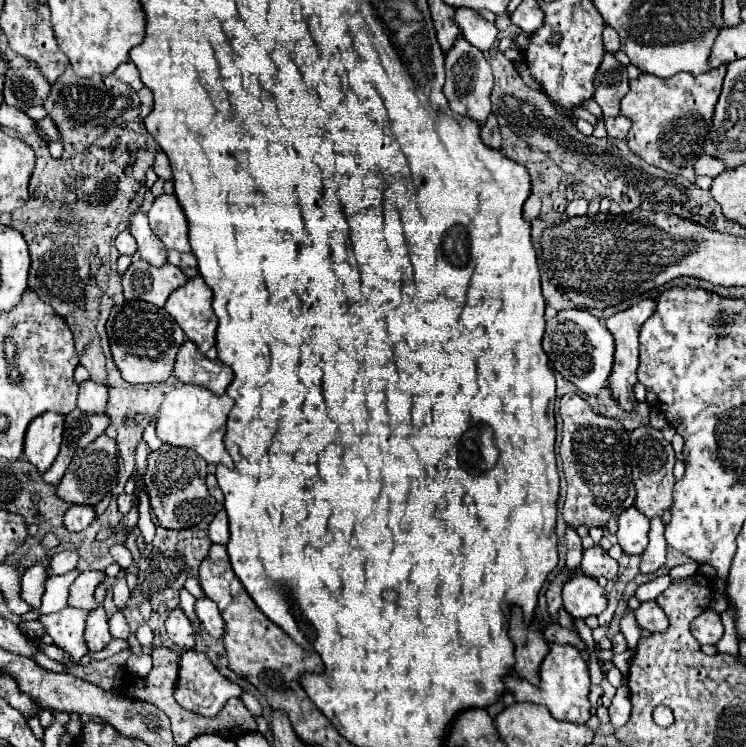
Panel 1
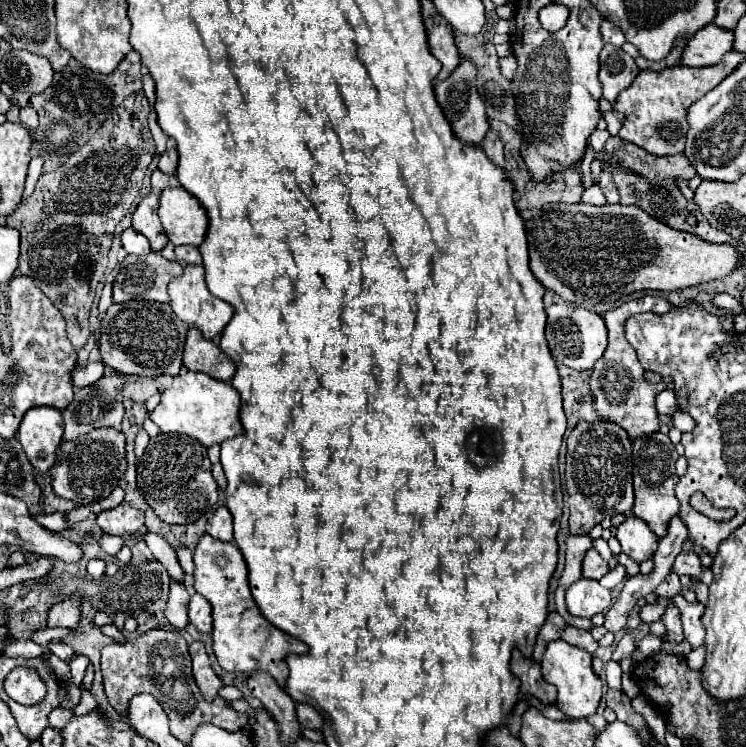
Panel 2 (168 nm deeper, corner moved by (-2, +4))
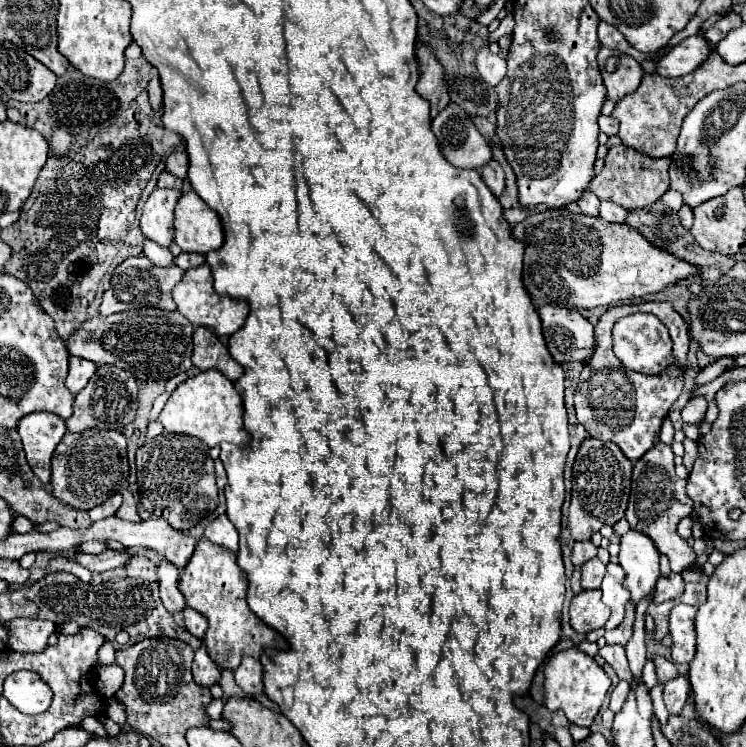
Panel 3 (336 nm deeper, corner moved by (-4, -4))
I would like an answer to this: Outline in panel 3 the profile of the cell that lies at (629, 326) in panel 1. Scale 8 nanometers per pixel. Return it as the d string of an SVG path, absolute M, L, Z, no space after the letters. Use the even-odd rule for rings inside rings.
M640 302L640 304L630 304L630 306L608 308L602 314L600 322L594 326L594 336L596 336L594 352L582 370L576 392L574 392L576 418L592 438L614 442L628 460L636 462L642 458L642 454L646 450L650 450L654 446L652 440L654 440L656 432L660 430L666 410L672 408L672 404L678 400L678 396L684 388L684 372L688 368L686 354L688 354L688 344L690 344L688 326L686 326L684 318L672 308L672 304ZM634 312L648 312L648 314L658 316L670 332L670 338L674 342L674 364L670 364L666 368L664 376L646 376L640 372L624 372L622 364L618 364L618 358L614 356L614 352L610 348L610 332L612 332L614 322L620 316L628 316Z

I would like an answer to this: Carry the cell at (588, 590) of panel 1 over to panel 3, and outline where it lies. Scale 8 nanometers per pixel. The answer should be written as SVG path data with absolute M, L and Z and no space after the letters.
M582 590L570 604L570 626L578 634L602 628L610 618L610 608L600 600L600 590Z

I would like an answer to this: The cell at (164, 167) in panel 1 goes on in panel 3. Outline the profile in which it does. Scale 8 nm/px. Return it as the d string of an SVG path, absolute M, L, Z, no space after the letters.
M172 152L168 156L168 160L166 160L166 170L172 172L174 176L186 180L186 176L188 176L188 164L190 162L188 162L188 154L186 152Z

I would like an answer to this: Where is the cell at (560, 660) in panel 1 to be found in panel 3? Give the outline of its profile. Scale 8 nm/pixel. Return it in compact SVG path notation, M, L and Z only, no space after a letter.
M572 646L572 648L562 650L562 652L554 654L552 658L548 658L548 662L544 666L544 676L546 676L546 682L544 682L546 708L550 712L562 710L566 714L566 718L576 726L590 726L610 688L610 678L602 670L602 666L598 666L592 656L588 656L582 650L578 650L576 646Z

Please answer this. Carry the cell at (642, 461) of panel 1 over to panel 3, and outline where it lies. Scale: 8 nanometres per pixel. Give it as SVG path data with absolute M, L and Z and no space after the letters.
M658 442L634 464L632 492L626 508L626 520L630 522L632 530L638 530L650 536L658 552L668 556L672 572L678 572L678 574L696 566L696 554L692 546L684 538L680 538L676 532L676 524L680 522L680 518L688 516L690 512L692 512L692 500L686 494L686 480L674 474L672 448L664 442Z

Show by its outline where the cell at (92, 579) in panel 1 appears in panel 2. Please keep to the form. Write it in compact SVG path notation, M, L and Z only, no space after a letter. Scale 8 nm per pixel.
M72 594L68 596L66 600L50 606L48 610L48 626L68 626L68 628L74 628L80 624L80 618L82 618L82 602L80 600L80 594Z

